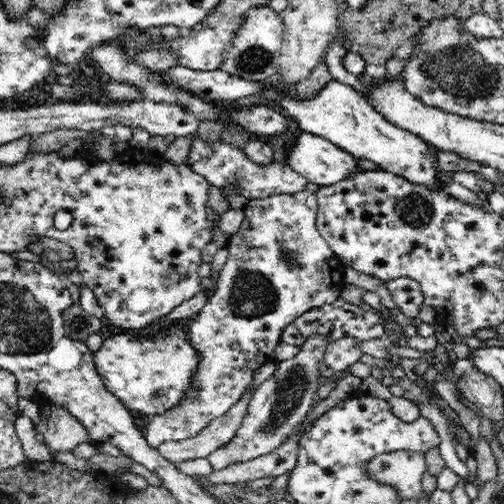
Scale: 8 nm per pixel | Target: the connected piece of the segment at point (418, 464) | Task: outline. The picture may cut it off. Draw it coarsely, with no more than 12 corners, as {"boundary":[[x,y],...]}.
{"boundary":[[424,454],[374,456],[370,477],[392,485],[400,501],[418,499]]}

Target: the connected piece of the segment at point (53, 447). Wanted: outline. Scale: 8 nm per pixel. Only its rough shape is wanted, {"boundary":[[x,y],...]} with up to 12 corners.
{"boundary":[[51,404],[43,442],[53,457],[89,440],[62,405]]}

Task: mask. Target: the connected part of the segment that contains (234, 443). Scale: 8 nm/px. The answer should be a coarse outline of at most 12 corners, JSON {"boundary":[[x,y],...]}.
{"boundary":[[310,335],[252,392],[213,470],[268,455],[313,408],[328,337]]}

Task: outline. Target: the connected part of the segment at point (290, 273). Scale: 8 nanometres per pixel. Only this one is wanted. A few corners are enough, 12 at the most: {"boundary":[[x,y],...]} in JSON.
{"boundary":[[250,199],[189,331],[204,352],[152,448],[226,414],[288,324],[341,296],[319,201]]}

